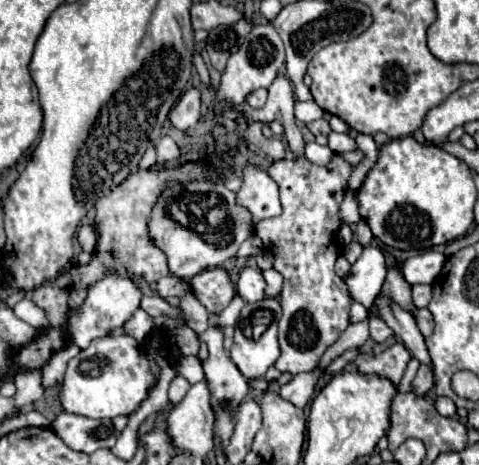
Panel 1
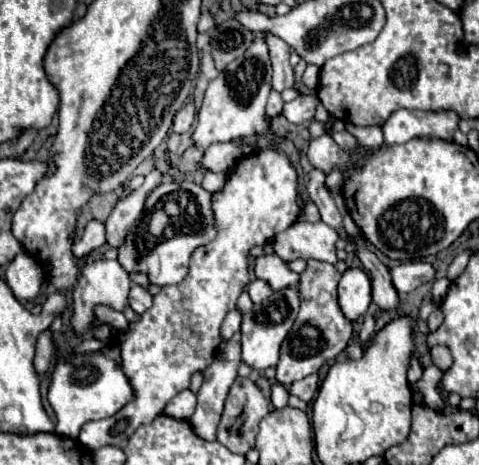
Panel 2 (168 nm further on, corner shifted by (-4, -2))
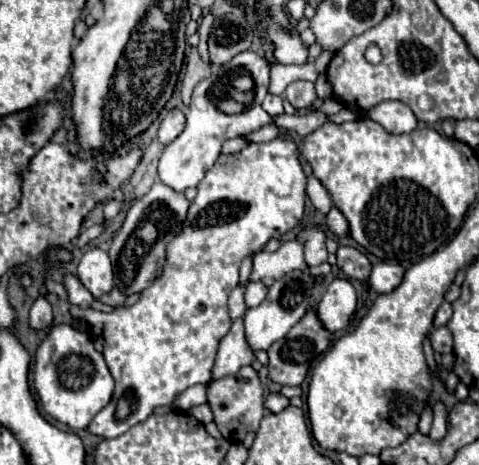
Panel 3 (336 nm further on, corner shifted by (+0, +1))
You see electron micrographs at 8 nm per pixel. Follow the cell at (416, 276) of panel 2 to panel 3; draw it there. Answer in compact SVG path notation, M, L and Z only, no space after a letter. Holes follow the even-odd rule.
M378 262L370 270L368 286L378 294L386 294L392 292L402 282L402 276L404 276L404 268L400 264Z

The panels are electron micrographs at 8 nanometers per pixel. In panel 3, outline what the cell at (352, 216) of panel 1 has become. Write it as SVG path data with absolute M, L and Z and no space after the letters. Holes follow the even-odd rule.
M320 226L306 228L304 232L298 234L298 238L304 242L304 256L306 256L306 262L310 266L318 266L318 264L326 262L326 258L328 258L326 246L324 246L326 234Z

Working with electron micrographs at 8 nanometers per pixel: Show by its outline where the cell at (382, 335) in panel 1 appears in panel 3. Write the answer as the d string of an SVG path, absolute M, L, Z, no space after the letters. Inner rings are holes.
M334 278L316 306L316 316L326 330L338 332L350 322L354 310L356 310L356 290L348 280Z

